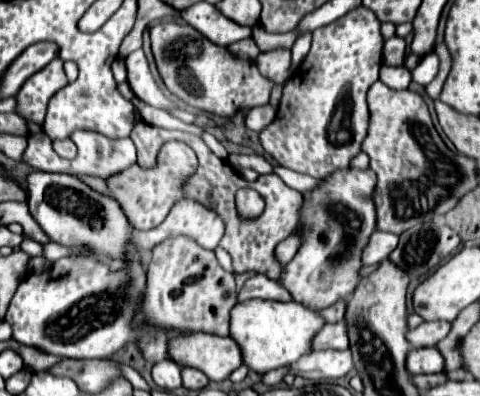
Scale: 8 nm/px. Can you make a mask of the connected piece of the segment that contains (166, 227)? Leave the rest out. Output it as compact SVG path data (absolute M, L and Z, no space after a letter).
M182 200L162 222L162 240L172 234L186 234L204 248L214 250L224 236L222 218L198 200Z

